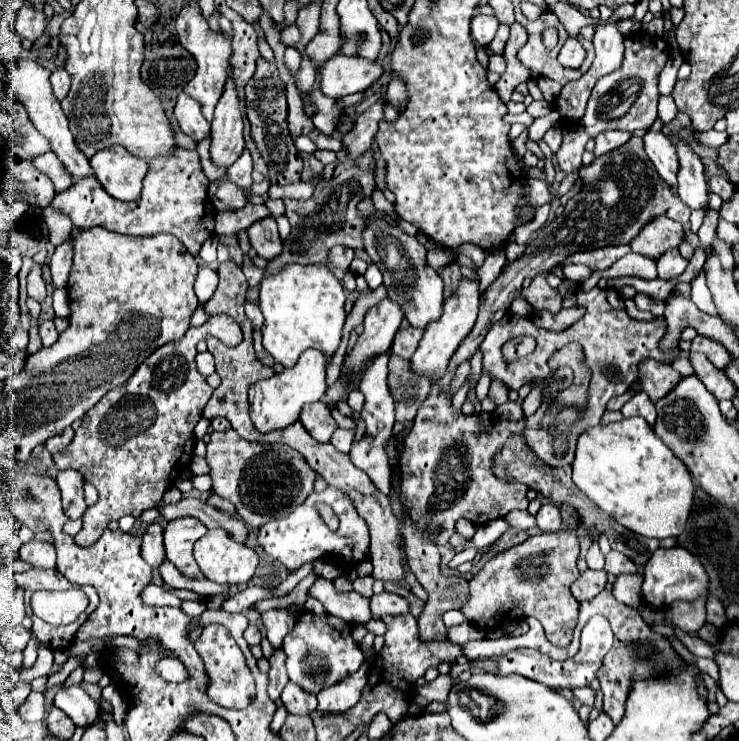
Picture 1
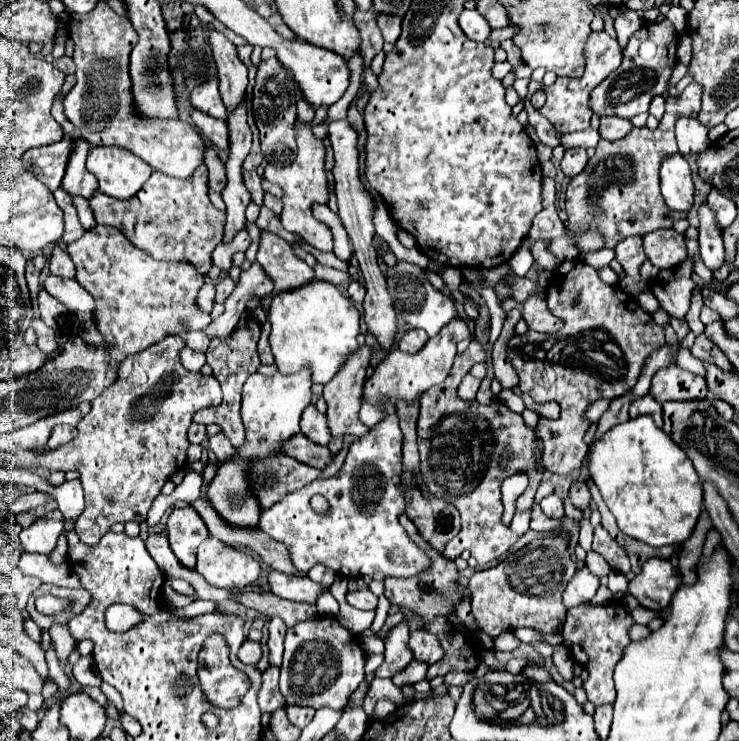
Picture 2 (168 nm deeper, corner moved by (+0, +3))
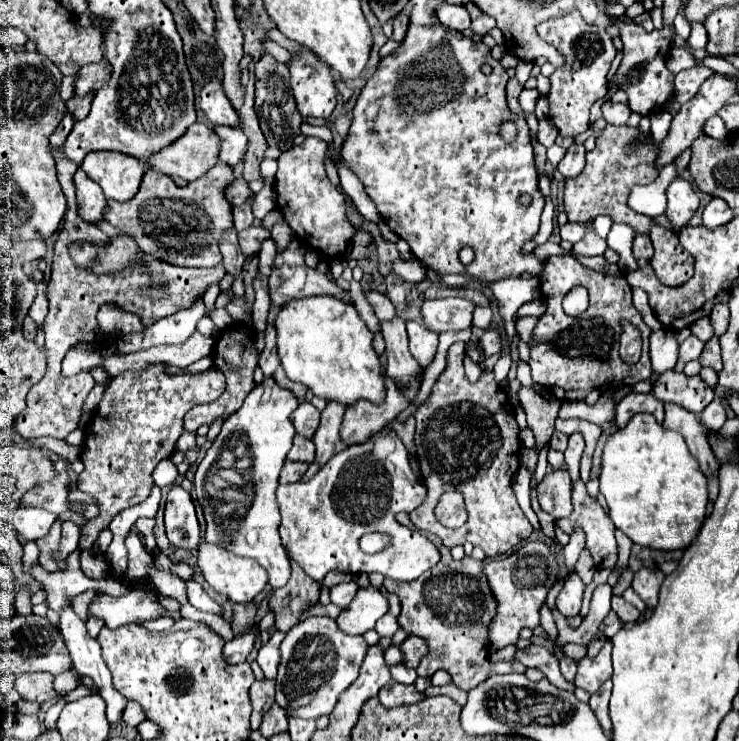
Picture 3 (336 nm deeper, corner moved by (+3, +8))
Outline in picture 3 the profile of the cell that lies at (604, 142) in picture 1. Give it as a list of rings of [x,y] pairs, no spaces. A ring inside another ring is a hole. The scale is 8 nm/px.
[[[606,102],[602,104],[602,118],[612,126],[624,126],[630,118],[630,108],[626,104]]]

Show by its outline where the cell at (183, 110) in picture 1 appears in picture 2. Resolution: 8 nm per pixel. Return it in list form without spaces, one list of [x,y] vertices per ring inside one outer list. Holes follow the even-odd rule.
[[[197,109],[191,111],[193,123],[199,127],[199,131],[221,151],[229,151],[229,127],[227,121],[209,117],[205,113],[199,113]]]

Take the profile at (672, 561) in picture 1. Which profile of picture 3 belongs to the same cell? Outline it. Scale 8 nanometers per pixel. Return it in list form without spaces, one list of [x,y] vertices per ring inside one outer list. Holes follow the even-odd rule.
[[[640,568],[638,572],[634,572],[632,588],[634,588],[634,592],[644,600],[644,604],[646,604],[648,608],[654,608],[654,606],[658,604],[658,592],[660,592],[662,580],[664,580],[662,570]]]

